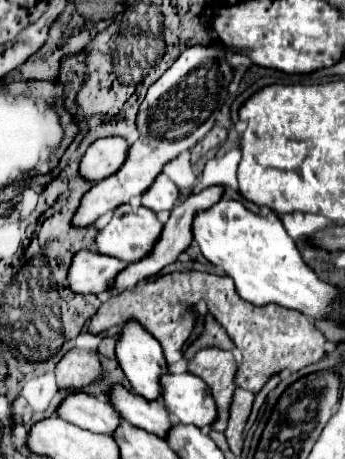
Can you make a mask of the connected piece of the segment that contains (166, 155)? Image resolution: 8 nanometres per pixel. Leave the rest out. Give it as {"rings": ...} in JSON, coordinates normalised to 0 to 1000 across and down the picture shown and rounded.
{"rings":[[[632,87],[603,100],[562,96],[429,192],[394,257],[406,301],[377,318],[359,362],[243,423],[209,479],[220,492],[261,492],[307,462],[330,462],[377,431],[417,423],[470,375],[475,357],[551,327],[614,283],[626,253],[661,214],[661,183],[672,179],[672,144],[655,131],[655,113],[655,100]]]}

